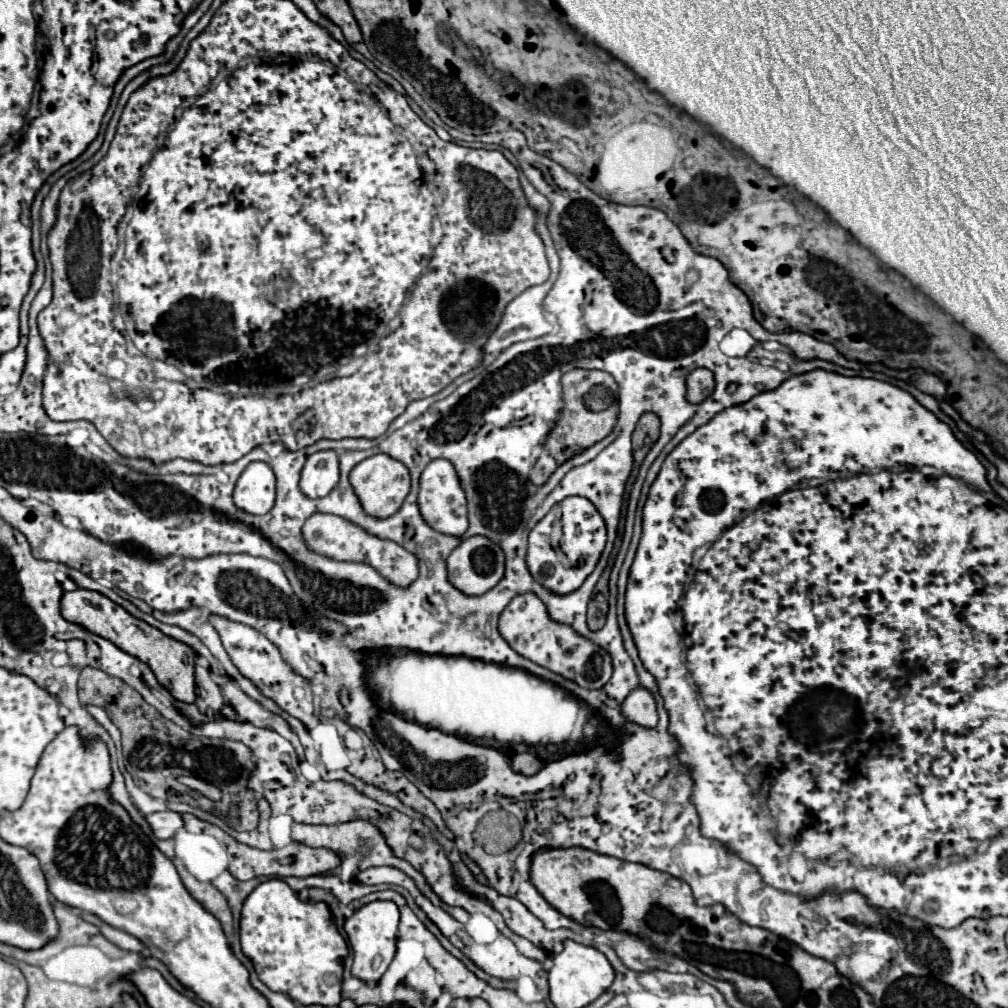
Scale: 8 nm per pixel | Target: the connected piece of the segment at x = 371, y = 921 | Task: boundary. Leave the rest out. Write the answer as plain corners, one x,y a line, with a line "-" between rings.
371,902
363,908
355,910
351,918
345,922
345,932
349,938
349,944
353,948
353,976
359,978
365,984
375,984
381,980
385,970
389,968
393,956
395,956
395,938
397,938
397,926
399,926
399,908
393,902

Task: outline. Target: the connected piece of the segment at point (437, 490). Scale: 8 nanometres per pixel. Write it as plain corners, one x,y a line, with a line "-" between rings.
433,460
421,474
419,478
419,496
417,496
419,512
425,518
425,522
449,536
463,536
467,530
467,504
465,504
465,494
461,490
459,478
455,474
455,468
449,460

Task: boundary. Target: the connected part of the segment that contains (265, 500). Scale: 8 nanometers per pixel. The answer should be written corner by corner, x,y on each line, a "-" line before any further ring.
251,462
233,490
233,504
247,514
267,514
275,504
275,476
265,462

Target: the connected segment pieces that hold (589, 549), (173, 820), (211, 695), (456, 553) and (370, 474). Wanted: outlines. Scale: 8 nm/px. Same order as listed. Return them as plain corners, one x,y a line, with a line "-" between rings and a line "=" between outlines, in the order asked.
569,496
555,504
529,534
527,566
531,576
549,592
565,596
575,592
595,570
605,548
605,522
597,508
581,496
=
155,812
155,814
147,814
145,820
149,822
153,834
159,838
159,840
165,840
165,838
171,838
175,834
177,828
183,826
183,820
179,814
175,812
=
199,658
195,664
195,684
197,684
197,708
205,714
205,712
215,712
219,714
221,708
225,706
225,700
221,696
221,688
211,680
211,672
209,672
209,664
=
471,536
463,540
447,558
449,582
465,596
481,596
487,590
491,590
503,578
503,570
505,570
503,550
485,536
=
375,454
375,456
359,462
351,470
349,482
353,486
353,492
357,492
365,512
369,512
369,516
377,516
377,518
393,516
401,508
401,504
409,492
409,486
411,486
409,470
401,462
389,458
387,454

